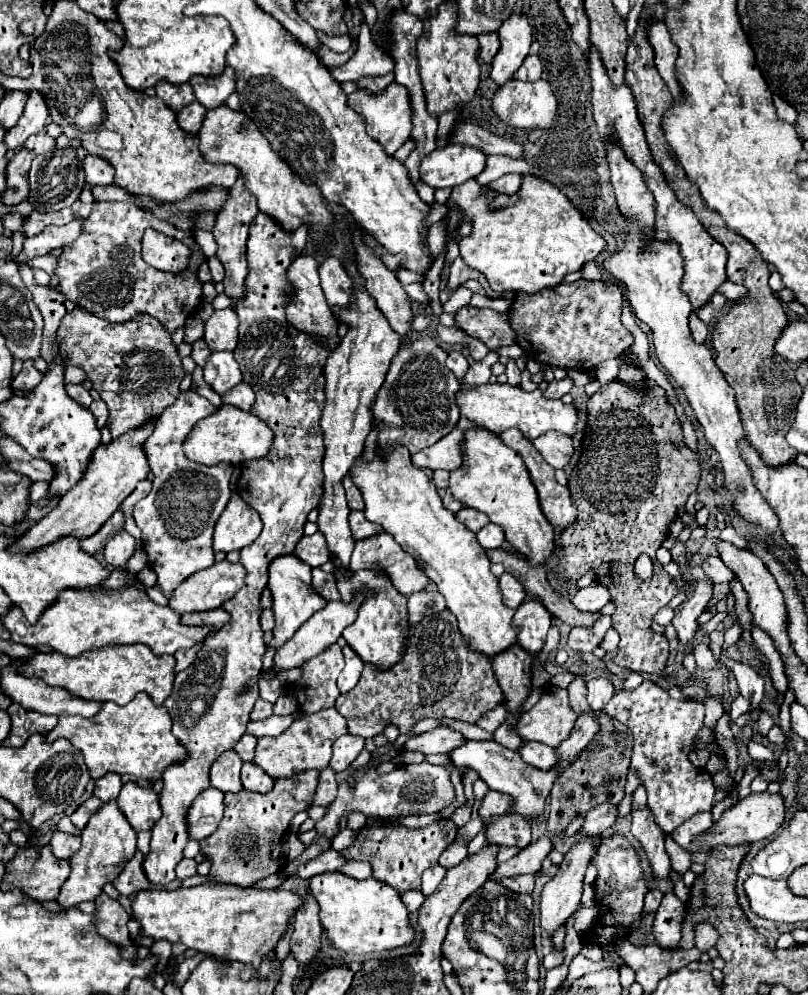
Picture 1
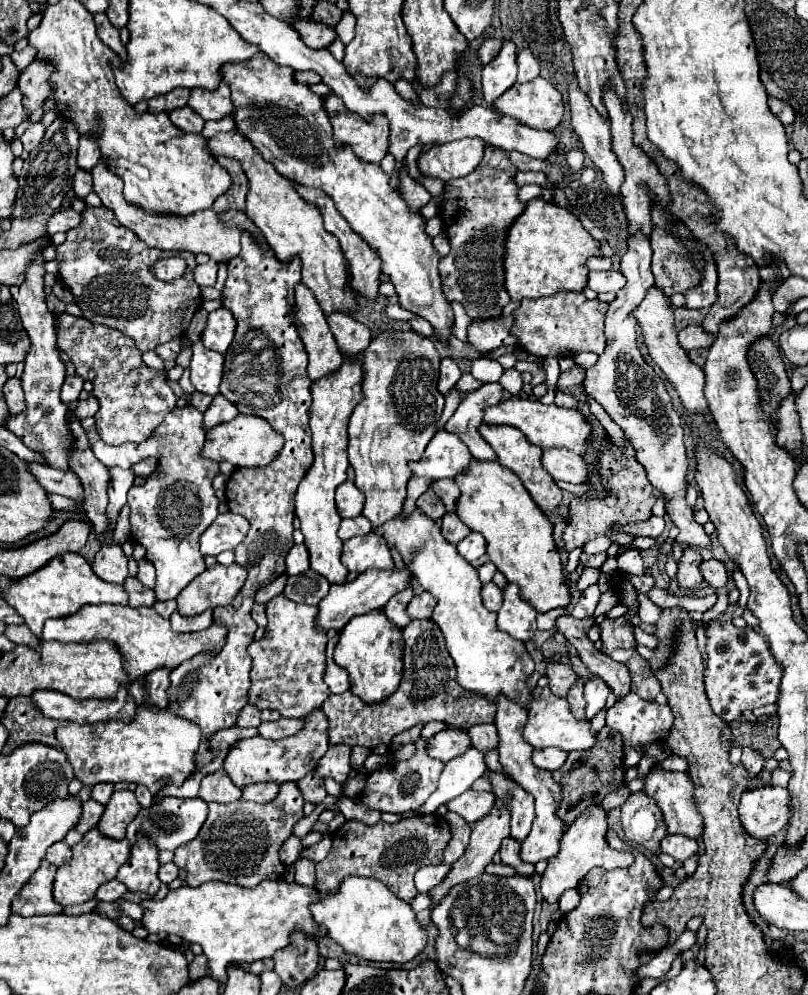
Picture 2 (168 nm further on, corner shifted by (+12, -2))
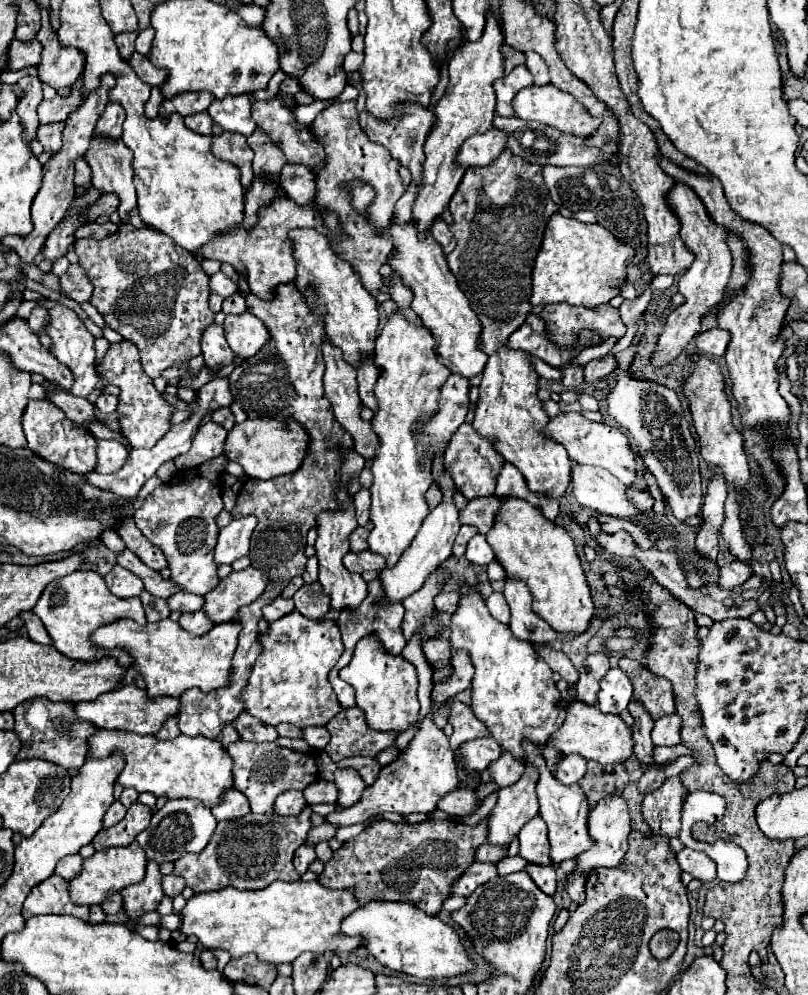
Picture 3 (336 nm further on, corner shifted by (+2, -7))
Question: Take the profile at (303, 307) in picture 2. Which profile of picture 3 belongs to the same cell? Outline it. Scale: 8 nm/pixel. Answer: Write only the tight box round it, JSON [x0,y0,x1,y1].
[324,340,376,460]

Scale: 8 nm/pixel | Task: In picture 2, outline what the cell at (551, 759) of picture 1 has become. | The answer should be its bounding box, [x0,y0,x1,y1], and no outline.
[532,747,568,771]

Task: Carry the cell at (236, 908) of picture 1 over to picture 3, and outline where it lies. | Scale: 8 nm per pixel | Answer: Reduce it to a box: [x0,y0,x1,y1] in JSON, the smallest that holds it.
[182,882,362,964]

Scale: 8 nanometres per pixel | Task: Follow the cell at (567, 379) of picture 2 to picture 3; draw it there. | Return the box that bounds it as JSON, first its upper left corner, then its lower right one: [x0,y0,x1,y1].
[584,354,616,382]

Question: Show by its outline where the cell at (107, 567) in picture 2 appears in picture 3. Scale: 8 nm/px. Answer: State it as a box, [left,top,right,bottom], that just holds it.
[104,566,144,598]

